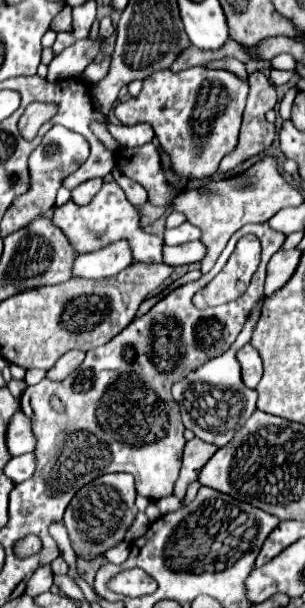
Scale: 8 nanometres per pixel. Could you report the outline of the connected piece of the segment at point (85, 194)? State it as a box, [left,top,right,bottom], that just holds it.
[72,177,104,205]

